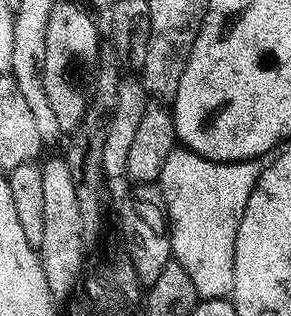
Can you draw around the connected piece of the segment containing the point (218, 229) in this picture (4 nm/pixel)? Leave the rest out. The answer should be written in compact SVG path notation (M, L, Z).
M174 146L173 151L163 163L161 176L159 178L159 186L161 188L161 196L165 202L165 213L169 224L169 243L173 246L172 258L179 265L183 265L183 269L187 269L187 273L191 277L191 285L195 285L195 293L198 300L206 299L224 299L232 292L233 289L233 254L235 253L235 233L239 229L239 221L243 217L243 209L247 209L247 197L251 197L251 193L257 188L257 179L261 176L262 164L257 161L246 161L243 163L220 163L219 161L211 161L205 159L201 155L196 155L193 151L186 151L184 147Z

